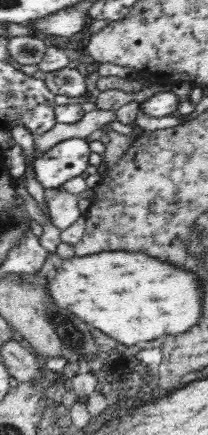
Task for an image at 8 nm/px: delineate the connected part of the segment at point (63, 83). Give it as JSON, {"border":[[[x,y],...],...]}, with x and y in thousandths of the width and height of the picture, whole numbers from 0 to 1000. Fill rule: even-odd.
{"border":[[[385,156],[279,159],[240,163],[212,177],[212,191],[260,218],[317,218],[317,223],[404,223],[423,216],[413,184]]]}

